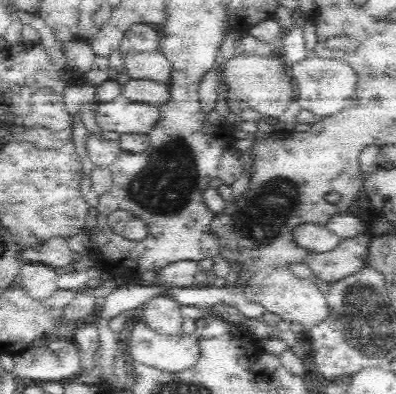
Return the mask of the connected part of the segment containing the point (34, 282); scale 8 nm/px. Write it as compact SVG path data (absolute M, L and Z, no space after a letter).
M25 263L21 266L17 282L26 289L30 297L45 299L59 289L59 276L53 267L44 263Z

